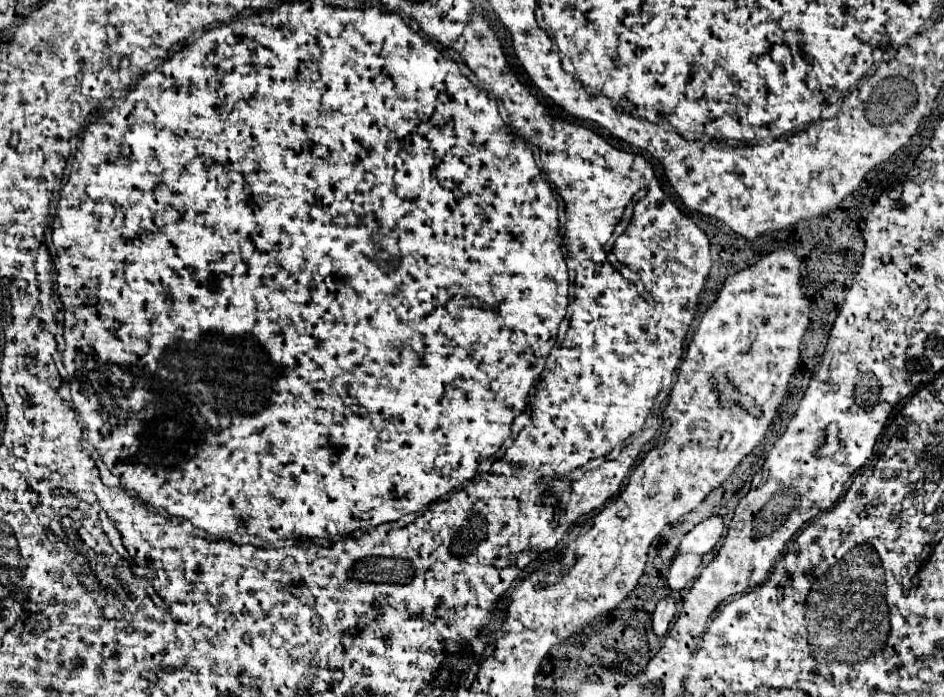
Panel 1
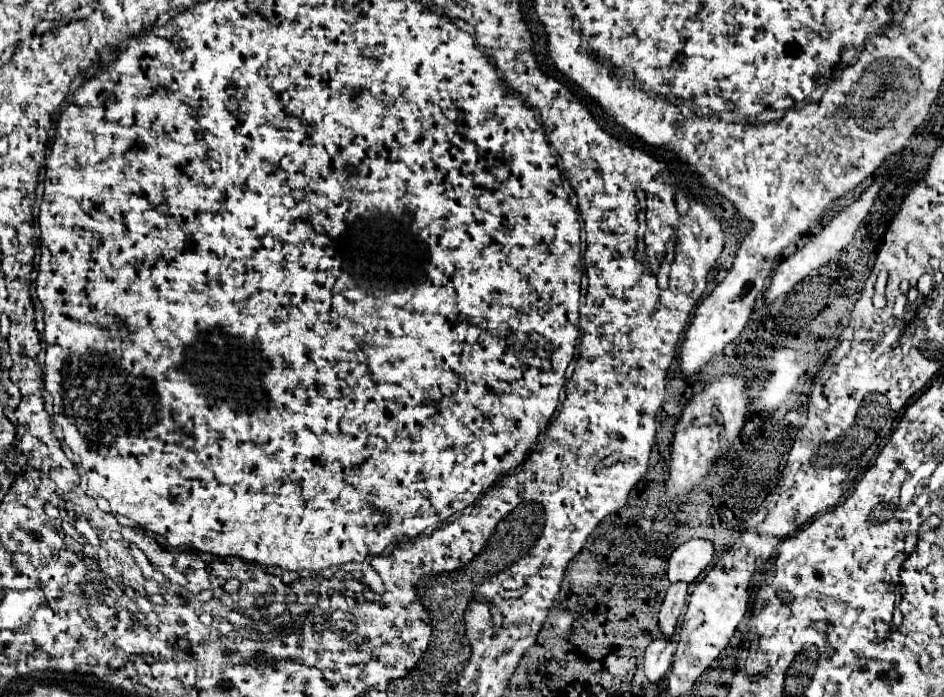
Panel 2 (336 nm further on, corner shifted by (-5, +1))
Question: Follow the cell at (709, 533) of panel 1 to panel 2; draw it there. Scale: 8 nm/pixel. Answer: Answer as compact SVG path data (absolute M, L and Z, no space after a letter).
M693 538L681 544L671 554L667 564L667 576L671 582L679 582L679 580L693 582L711 564L713 556L715 556L715 548L709 540Z

